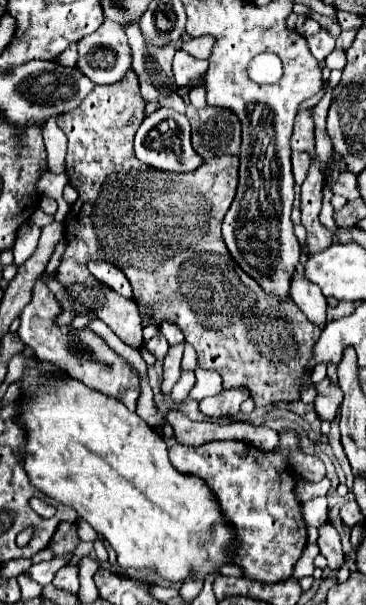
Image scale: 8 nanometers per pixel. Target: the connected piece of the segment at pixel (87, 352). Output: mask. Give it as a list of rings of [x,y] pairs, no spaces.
[[[37,282],[33,288],[31,302],[23,308],[23,312],[19,316],[21,318],[21,326],[17,332],[19,338],[29,348],[33,348],[33,352],[41,360],[49,360],[49,362],[63,366],[63,370],[67,370],[67,374],[71,374],[71,378],[77,378],[83,384],[87,384],[89,388],[99,390],[99,392],[123,402],[129,410],[135,410],[135,404],[139,398],[137,372],[121,356],[117,356],[105,344],[105,340],[101,340],[89,328],[73,330],[69,326],[55,326],[55,318],[59,312],[61,312],[61,308],[59,308],[55,296],[51,294],[51,290],[43,282]]]

